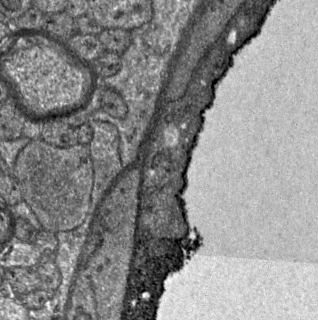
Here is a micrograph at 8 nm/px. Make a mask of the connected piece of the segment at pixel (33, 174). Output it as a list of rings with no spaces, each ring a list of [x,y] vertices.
[[[42,138],[30,139],[28,144],[20,150],[13,167],[8,171],[18,182],[22,200],[35,214],[41,229],[56,233],[74,229],[84,221],[89,210],[93,187],[92,160],[87,144],[77,142],[71,146],[60,147],[52,145]]]

